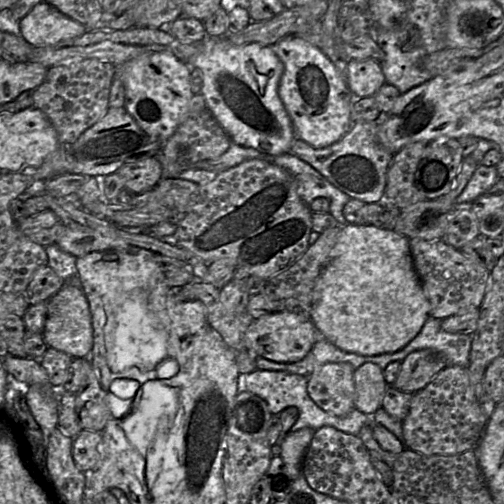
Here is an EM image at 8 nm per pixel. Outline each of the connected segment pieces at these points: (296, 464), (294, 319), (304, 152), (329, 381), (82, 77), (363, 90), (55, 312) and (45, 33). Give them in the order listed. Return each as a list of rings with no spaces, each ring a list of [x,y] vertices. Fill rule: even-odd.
[[[305,427],[296,432],[290,431],[282,436],[280,457],[293,480],[302,474],[302,462],[314,432],[315,430]]]
[[[273,312],[253,319],[245,336],[245,347],[256,356],[280,362],[294,363],[302,360],[317,341],[317,333],[311,318],[305,318],[294,312]]]
[[[362,121],[355,122],[339,141],[325,148],[314,148],[295,137],[290,153],[311,165],[350,198],[364,203],[377,203],[385,195],[387,171],[394,155],[378,140],[377,123]]]
[[[347,362],[323,364],[308,377],[308,395],[322,410],[345,416],[356,409],[355,370]]]
[[[98,59],[67,62],[48,68],[43,83],[33,90],[33,108],[48,117],[57,132],[60,145],[75,142],[106,114],[116,70],[113,64]]]
[[[373,59],[349,61],[344,78],[354,98],[373,96],[386,83],[380,62]]]
[[[66,282],[47,303],[47,317],[42,333],[47,346],[72,358],[88,358],[92,350],[93,328],[89,304],[81,287],[75,282]]]
[[[43,1],[20,20],[20,35],[33,47],[47,47],[81,36],[86,27]]]

